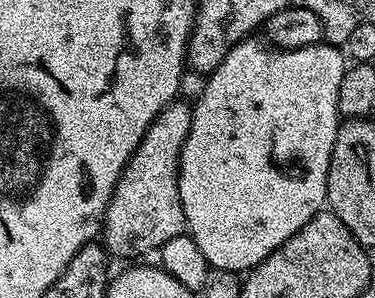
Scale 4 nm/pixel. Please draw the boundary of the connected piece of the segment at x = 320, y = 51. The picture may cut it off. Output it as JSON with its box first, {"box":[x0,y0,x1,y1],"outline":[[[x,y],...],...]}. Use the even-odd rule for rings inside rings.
{"box":[178,39,348,274],"outline":[[[247,39],[233,45],[225,59],[205,78],[206,86],[203,87],[198,102],[193,102],[192,105],[188,139],[184,143],[178,160],[178,190],[180,191],[180,203],[184,207],[188,236],[194,240],[196,247],[200,247],[210,269],[227,269],[236,274],[249,271],[259,265],[264,258],[272,255],[272,251],[276,251],[276,247],[280,247],[285,241],[292,239],[292,235],[296,235],[296,231],[300,231],[300,227],[304,227],[304,223],[308,223],[308,219],[323,212],[326,205],[328,167],[340,124],[338,112],[340,79],[344,79],[348,68],[348,58],[345,52],[336,45],[323,43],[299,49],[279,49],[271,47],[265,40],[262,40],[263,42],[254,40]]]}

